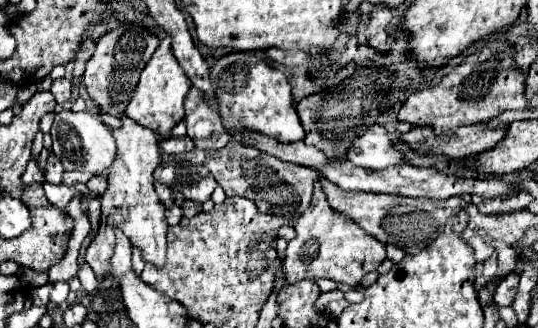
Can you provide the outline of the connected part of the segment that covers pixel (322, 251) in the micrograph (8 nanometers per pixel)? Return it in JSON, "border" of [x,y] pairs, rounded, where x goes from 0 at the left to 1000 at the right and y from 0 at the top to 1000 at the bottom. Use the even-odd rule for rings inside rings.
{"border":[[[586,567],[586,591],[571,646],[548,677],[552,720],[533,750],[533,780],[526,799],[526,823],[533,860],[559,860],[559,854],[589,854],[612,848],[619,860],[634,860],[645,872],[664,872],[682,829],[704,817],[704,805],[719,787],[716,744],[697,732],[693,720],[678,713],[675,695],[656,677],[645,652],[619,646],[597,567]]]}

